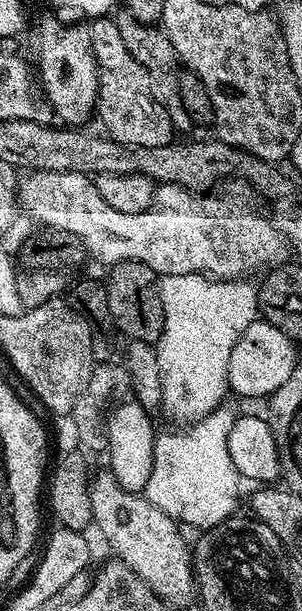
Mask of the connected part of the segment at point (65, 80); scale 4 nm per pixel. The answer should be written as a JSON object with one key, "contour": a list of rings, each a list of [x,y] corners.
{"contour":[[[57,18],[42,20],[39,86],[58,123],[69,128],[81,128],[89,117],[94,117],[99,96],[99,72],[88,25],[64,26]]]}

